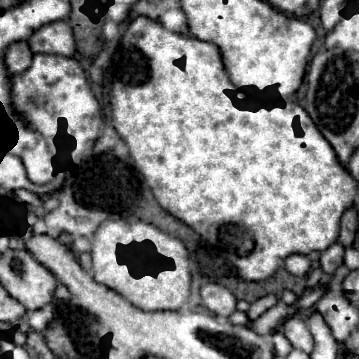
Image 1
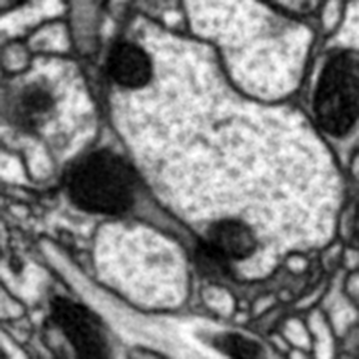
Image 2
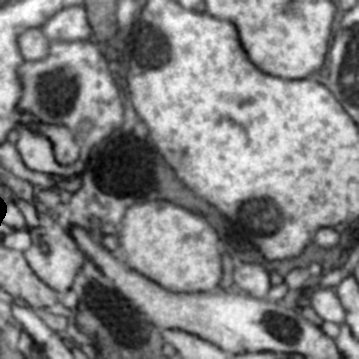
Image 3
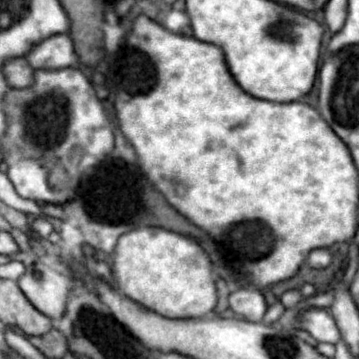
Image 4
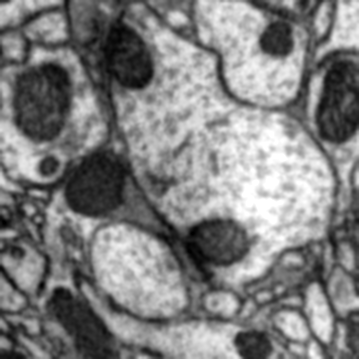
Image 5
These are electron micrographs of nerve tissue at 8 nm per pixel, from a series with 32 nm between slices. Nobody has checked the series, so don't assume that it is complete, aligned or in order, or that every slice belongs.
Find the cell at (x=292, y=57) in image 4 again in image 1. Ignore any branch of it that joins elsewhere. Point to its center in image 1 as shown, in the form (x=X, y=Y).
(x=266, y=52)

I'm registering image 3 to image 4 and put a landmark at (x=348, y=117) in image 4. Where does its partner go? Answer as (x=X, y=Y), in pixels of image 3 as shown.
(x=358, y=97)

